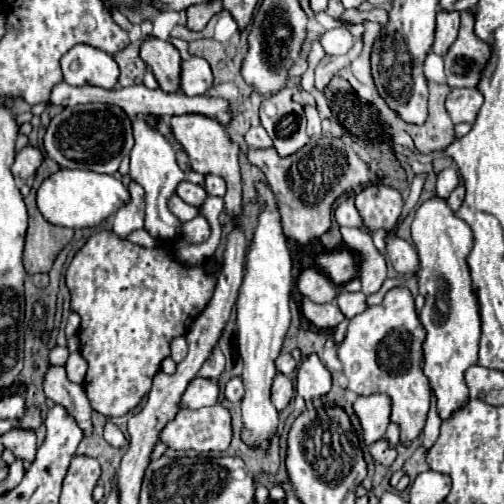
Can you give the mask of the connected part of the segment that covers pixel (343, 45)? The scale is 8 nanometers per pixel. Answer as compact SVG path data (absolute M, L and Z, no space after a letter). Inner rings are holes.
M332 29L332 31L326 31L322 35L320 43L322 43L324 51L330 55L344 55L352 49L354 37L350 35L348 29Z

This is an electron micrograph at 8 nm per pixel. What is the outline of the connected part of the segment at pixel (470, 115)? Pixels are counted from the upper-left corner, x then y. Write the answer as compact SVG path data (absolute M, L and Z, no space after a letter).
M452 89L446 99L446 111L454 123L474 123L484 97L476 89Z

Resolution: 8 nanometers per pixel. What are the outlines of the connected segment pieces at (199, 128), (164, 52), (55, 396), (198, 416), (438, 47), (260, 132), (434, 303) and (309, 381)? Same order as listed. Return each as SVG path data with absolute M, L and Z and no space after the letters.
M186 113L186 115L174 115L168 121L170 121L170 127L172 127L176 139L180 141L182 149L190 157L192 171L230 177L230 185L226 185L228 189L224 195L224 211L228 217L238 219L242 215L242 183L240 183L240 165L238 165L240 147L230 139L226 129L218 121L214 121L206 115Z
M144 41L140 49L140 57L146 61L150 71L160 83L160 89L164 93L176 93L180 91L180 53L170 41Z
M50 367L44 379L44 393L54 403L62 405L78 423L84 437L92 435L92 407L82 385L68 381L64 367Z
M222 405L204 409L182 409L172 421L162 429L158 441L166 443L168 449L194 449L194 451L226 451L232 441L230 411Z
M438 11L436 15L436 31L434 31L434 45L432 49L438 55L444 55L448 51L448 43L456 39L460 25L460 11Z
M250 127L250 131L246 133L246 143L250 147L254 147L254 149L268 149L268 147L272 147L272 139L264 131L264 127Z
M434 197L422 203L416 211L412 221L412 239L420 255L420 269L416 277L420 293L426 297L426 305L420 311L420 321L428 331L424 343L424 375L434 389L438 415L446 421L454 411L468 403L464 371L470 365L476 365L478 359L480 311L476 307L476 295L472 295L468 263L464 263L472 249L472 231L454 215L446 201Z
M310 355L298 369L298 395L304 401L322 399L330 391L330 373L318 359L318 355Z

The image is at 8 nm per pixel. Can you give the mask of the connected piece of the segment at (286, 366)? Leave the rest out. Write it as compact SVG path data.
M282 353L278 359L276 359L276 367L278 367L278 371L280 373L284 373L284 375L288 375L288 377L292 377L292 373L296 371L296 361L294 361L294 357L290 355L290 353Z

